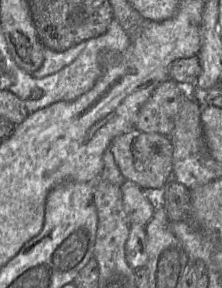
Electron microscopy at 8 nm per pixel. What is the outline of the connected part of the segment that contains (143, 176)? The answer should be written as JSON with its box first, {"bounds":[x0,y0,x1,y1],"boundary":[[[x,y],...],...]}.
{"bounds":[110,128,173,193],"boundary":[[[133,128],[129,132],[115,137],[110,148],[125,179],[135,182],[149,193],[160,193],[172,178],[173,144],[168,136],[146,133]]]}

